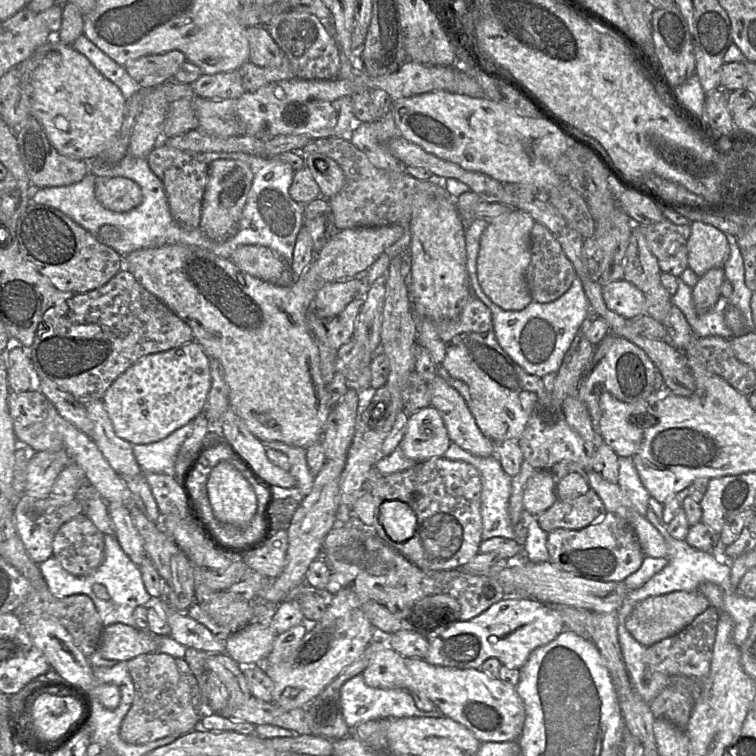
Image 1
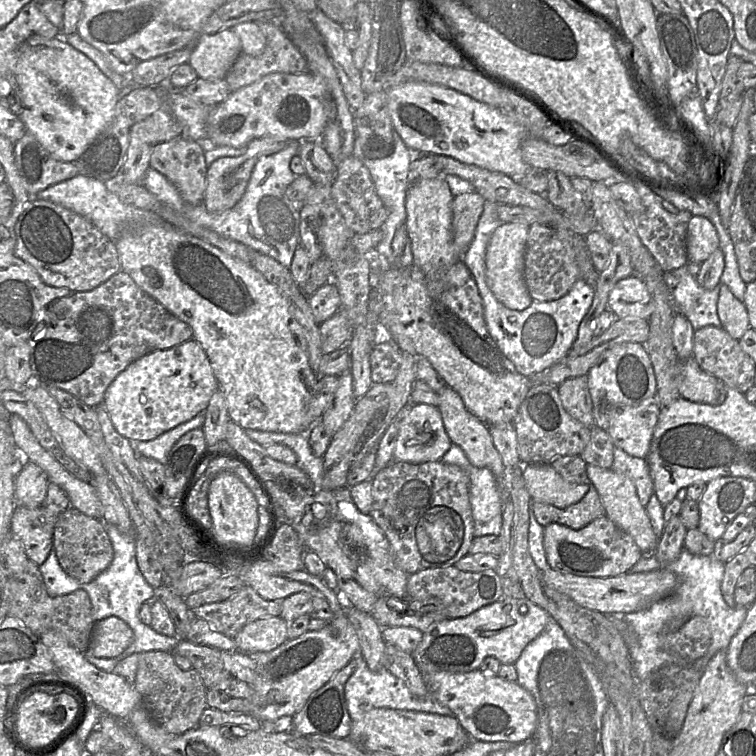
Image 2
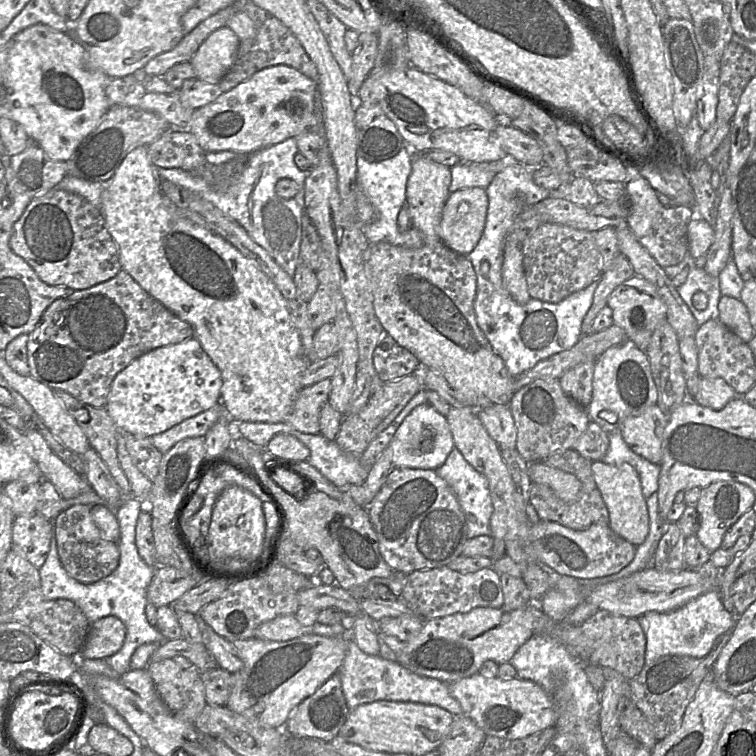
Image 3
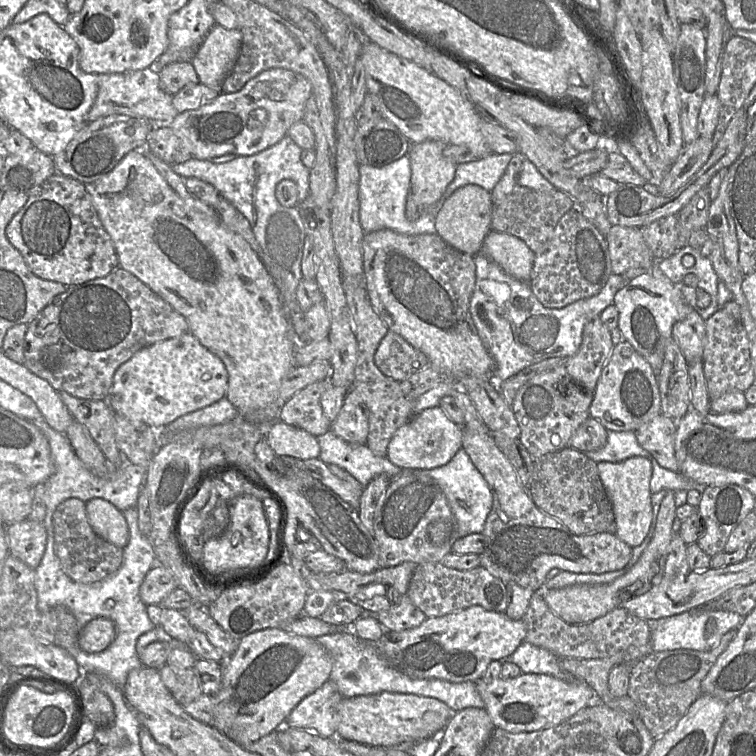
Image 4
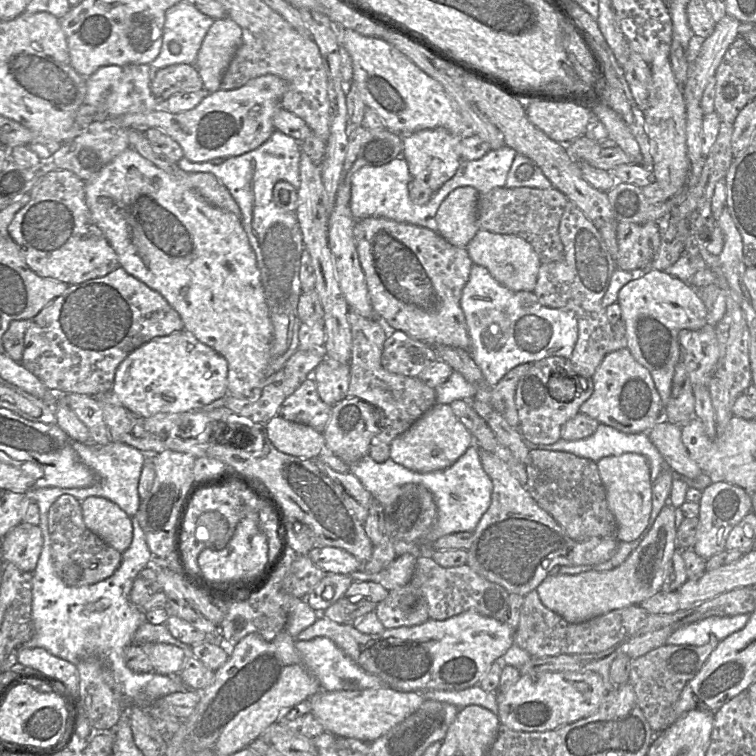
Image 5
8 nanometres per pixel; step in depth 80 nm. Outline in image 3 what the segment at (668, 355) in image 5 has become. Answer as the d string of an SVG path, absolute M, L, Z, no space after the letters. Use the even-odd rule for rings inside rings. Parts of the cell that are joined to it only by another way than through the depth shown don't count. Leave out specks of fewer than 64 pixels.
M635 274L614 289L607 299L612 309L613 322L621 327L628 340L645 352L655 329L666 320L667 307L653 284Z

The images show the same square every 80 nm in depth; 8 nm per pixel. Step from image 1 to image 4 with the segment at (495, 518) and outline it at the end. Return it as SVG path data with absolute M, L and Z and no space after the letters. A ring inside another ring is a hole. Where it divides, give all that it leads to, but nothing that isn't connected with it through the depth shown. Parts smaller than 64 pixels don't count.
M460 449L444 466L424 470L441 488L457 523L458 538L474 533L482 533L486 519L492 509L491 489L472 463L465 450Z

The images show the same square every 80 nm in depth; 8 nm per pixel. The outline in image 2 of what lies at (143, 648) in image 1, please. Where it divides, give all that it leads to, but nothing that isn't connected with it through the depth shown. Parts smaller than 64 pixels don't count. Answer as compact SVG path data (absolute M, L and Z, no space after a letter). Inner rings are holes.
M116 616L96 622L88 651L98 658L117 658L133 642L134 633L130 626Z

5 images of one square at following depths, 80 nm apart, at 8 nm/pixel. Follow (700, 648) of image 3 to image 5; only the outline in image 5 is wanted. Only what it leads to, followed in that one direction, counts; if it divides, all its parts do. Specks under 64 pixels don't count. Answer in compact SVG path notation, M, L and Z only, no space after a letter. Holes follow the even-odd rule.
M750 614L729 617L713 616L677 629L667 639L667 645L703 646L719 643L749 621Z

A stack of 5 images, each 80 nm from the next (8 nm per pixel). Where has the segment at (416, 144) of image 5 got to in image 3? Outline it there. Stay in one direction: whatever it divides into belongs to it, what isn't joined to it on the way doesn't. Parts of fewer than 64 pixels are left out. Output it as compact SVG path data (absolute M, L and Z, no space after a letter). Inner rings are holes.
M425 153L417 154L412 163L412 172L406 187L406 205L413 220L414 228L418 229L424 237L425 243L434 243L439 240L438 227L442 211L450 194L451 184L450 168L433 162Z

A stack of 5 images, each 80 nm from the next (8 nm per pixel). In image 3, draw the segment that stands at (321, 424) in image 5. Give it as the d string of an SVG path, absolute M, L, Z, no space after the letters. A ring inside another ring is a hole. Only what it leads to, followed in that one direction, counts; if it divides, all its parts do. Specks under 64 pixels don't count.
M329 378L302 388L285 423L302 433L319 434L320 412L328 402L330 391L331 379Z

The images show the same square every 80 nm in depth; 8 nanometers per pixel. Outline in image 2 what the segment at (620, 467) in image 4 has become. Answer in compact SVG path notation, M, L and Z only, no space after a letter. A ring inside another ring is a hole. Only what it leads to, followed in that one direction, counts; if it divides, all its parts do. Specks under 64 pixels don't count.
M587 464L586 472L599 494L606 516L633 538L642 553L655 554L659 538L653 531L646 507L642 506L639 501L633 482L628 477L618 474L612 469L604 469L594 465Z

